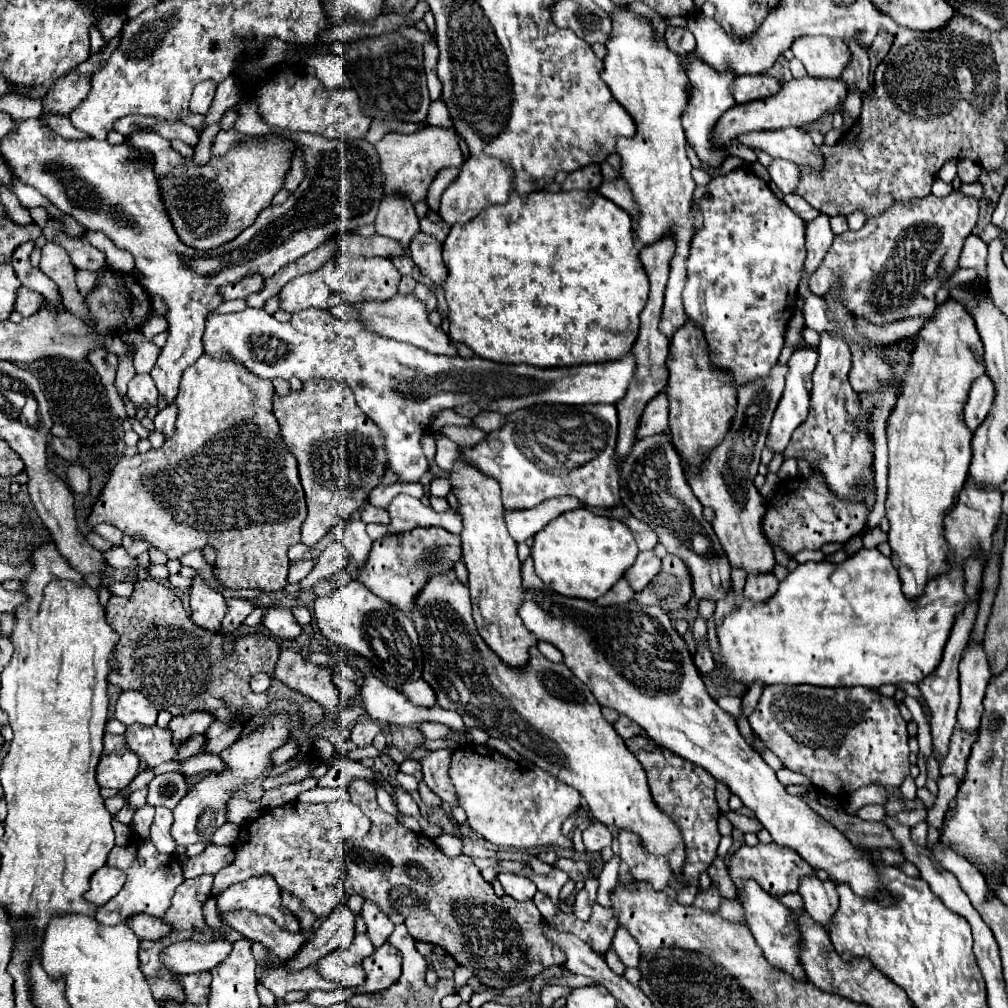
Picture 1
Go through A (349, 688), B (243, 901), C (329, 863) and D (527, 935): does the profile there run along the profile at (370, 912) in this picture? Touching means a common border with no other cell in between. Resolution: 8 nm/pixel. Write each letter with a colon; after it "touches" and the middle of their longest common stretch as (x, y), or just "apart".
A: apart
B: apart
C: apart
D: touches (377, 906)

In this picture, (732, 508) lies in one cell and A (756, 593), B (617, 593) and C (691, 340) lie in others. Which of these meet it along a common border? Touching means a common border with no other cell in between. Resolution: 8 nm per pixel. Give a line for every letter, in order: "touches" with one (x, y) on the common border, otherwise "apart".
A: touches (759, 572)
B: apart
C: touches (720, 441)

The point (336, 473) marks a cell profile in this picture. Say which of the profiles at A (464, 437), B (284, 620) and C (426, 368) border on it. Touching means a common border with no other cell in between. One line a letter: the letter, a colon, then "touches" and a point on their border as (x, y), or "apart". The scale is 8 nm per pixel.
A: apart
B: apart
C: touches (360, 410)

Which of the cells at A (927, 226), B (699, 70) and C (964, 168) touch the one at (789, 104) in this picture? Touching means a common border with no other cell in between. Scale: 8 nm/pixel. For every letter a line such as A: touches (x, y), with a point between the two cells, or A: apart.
A: apart
B: touches (714, 127)
C: apart

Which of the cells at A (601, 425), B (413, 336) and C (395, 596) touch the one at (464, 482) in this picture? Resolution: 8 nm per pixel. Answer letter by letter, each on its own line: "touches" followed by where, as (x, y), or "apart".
A: touches (488, 476)
B: apart
C: touches (461, 547)

